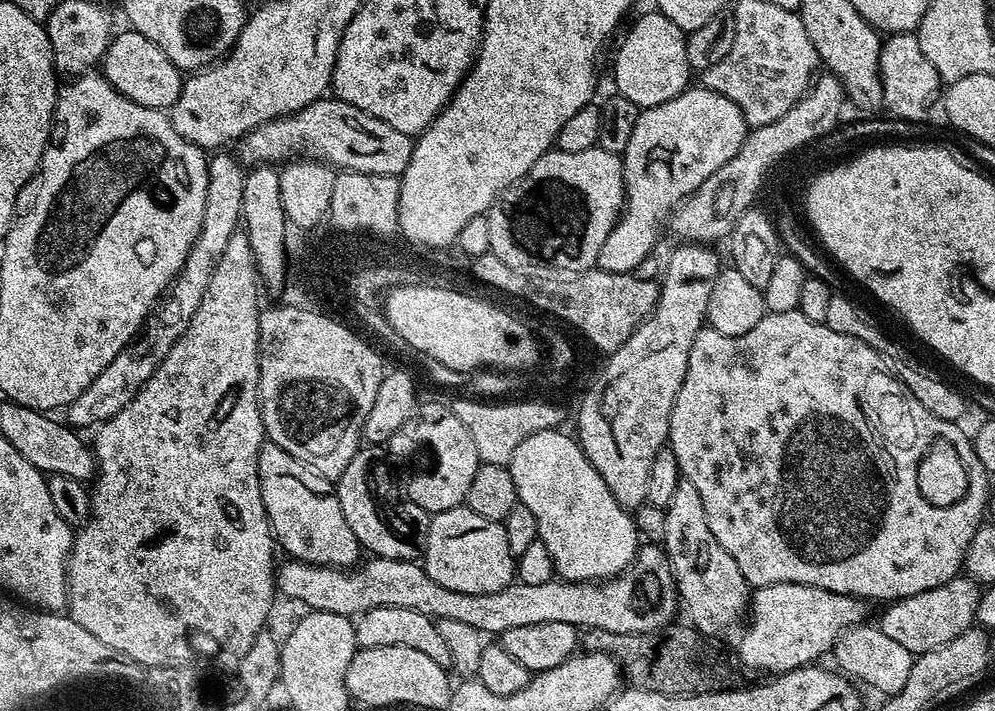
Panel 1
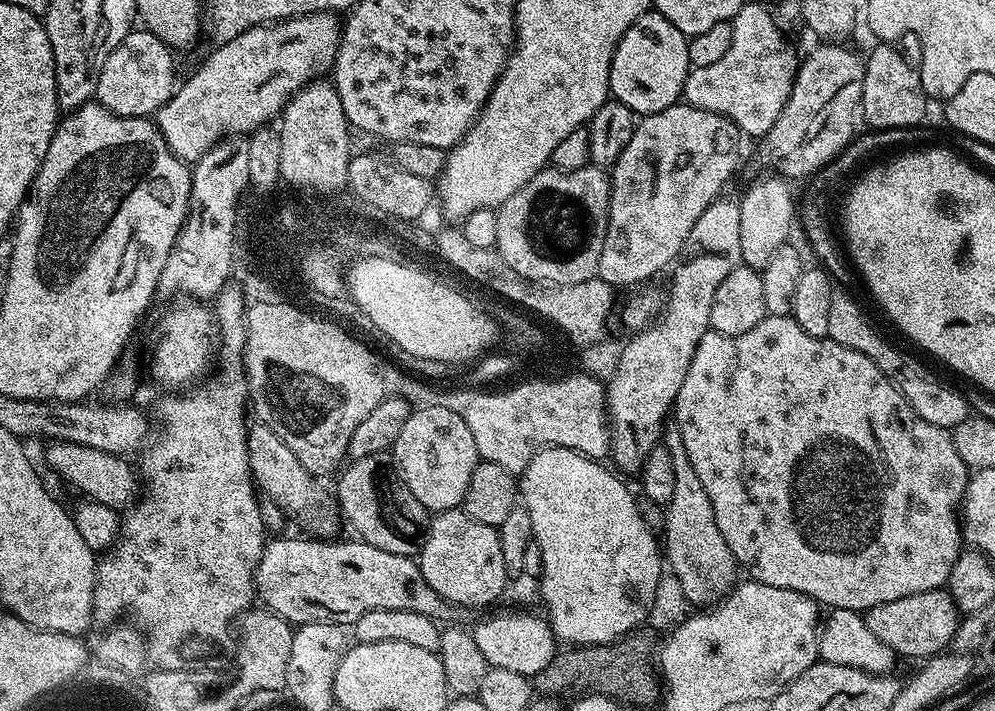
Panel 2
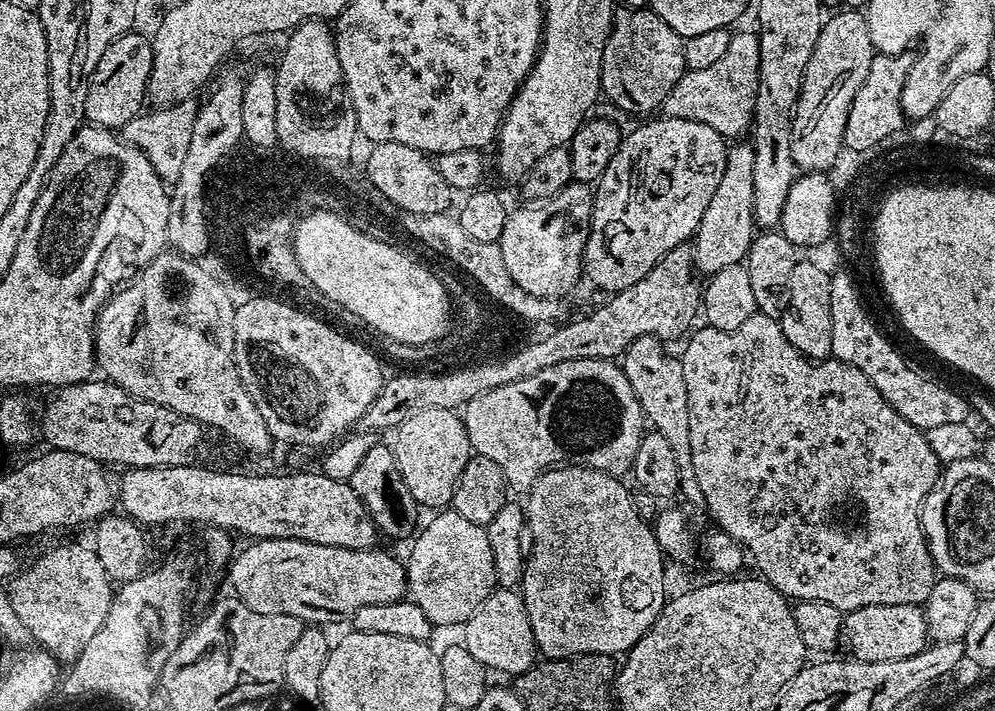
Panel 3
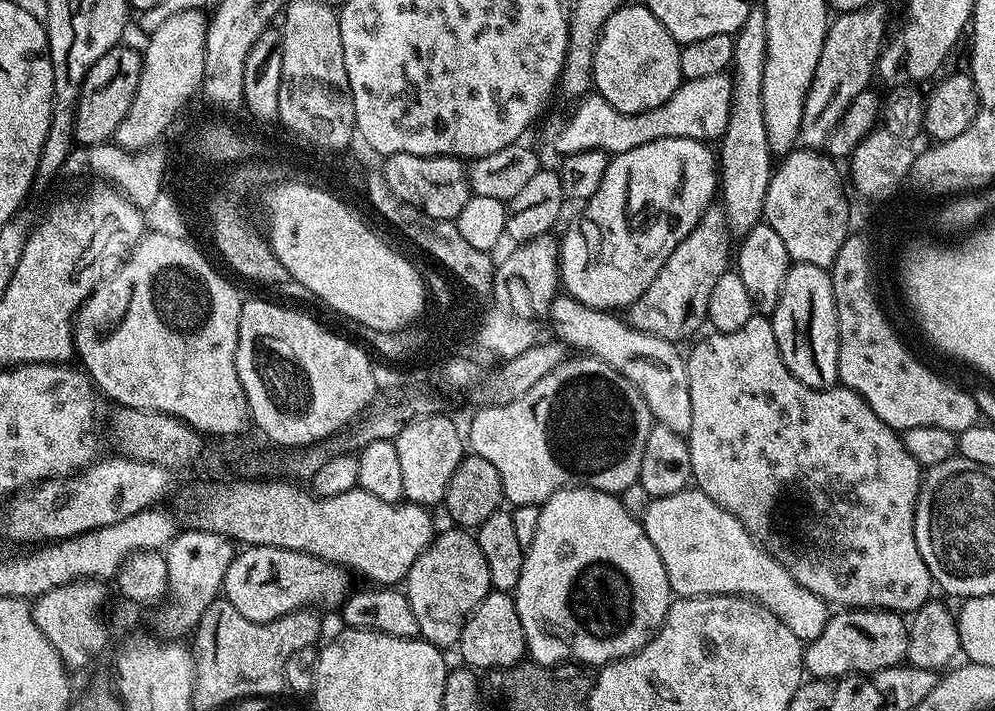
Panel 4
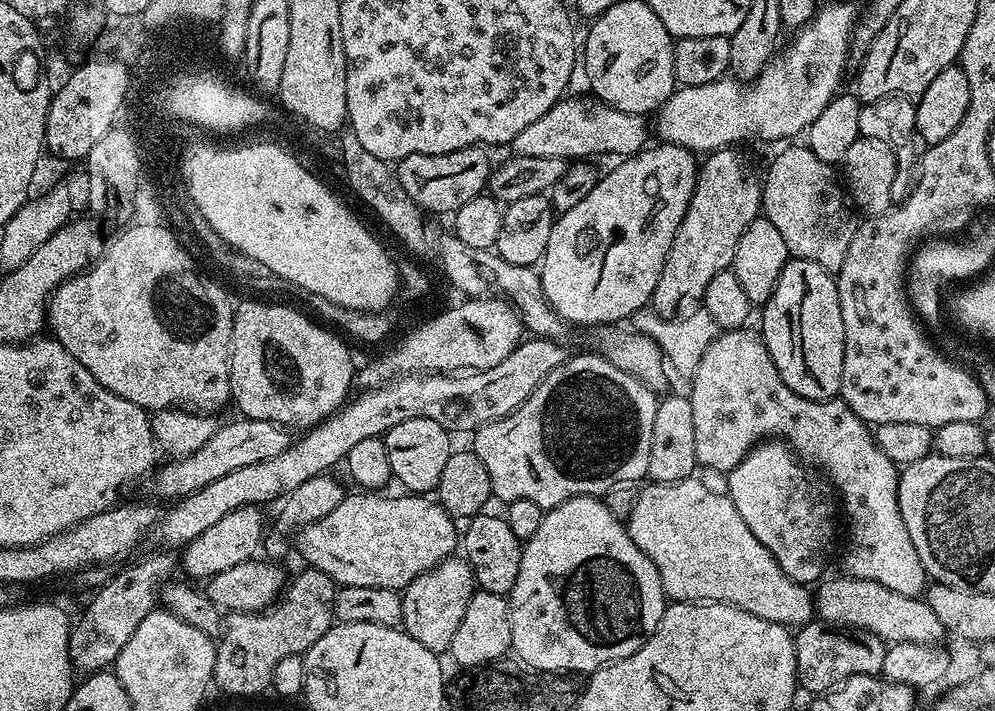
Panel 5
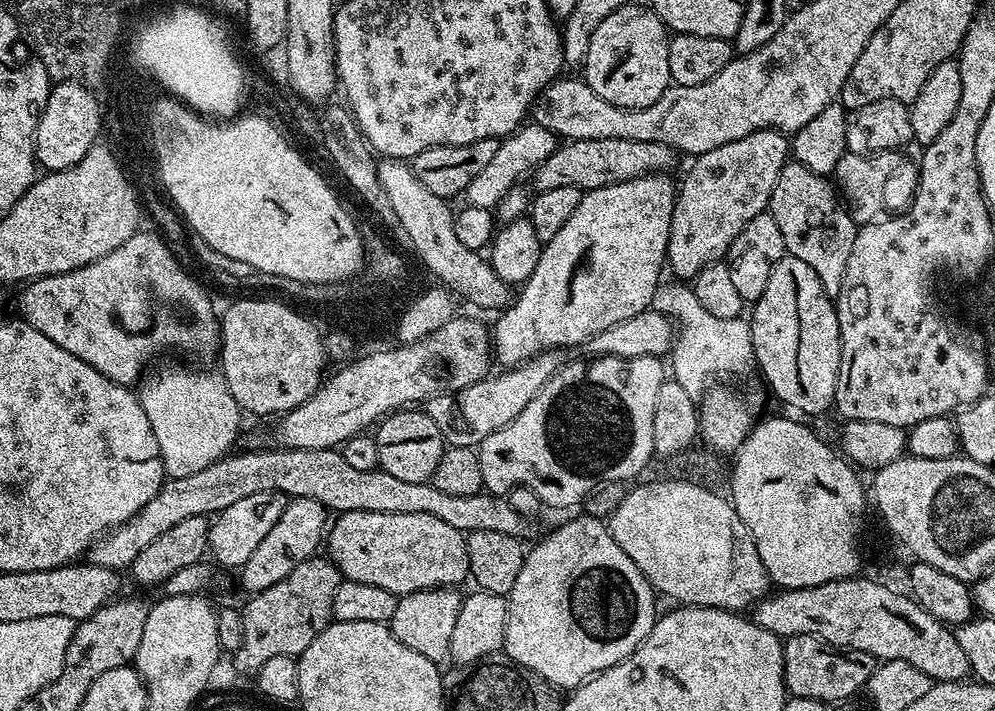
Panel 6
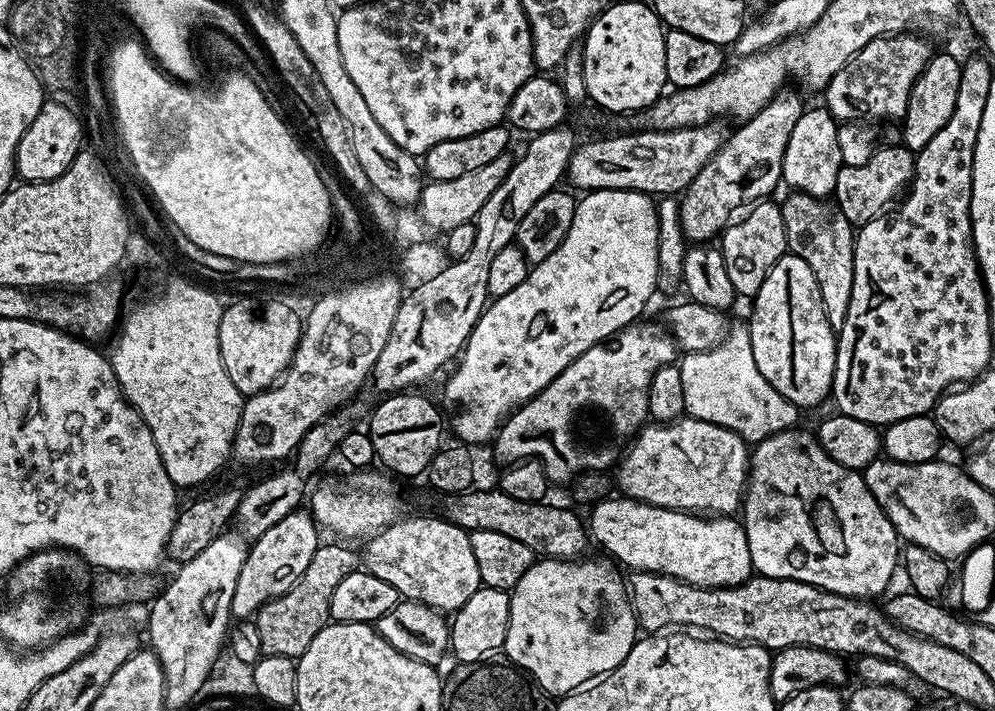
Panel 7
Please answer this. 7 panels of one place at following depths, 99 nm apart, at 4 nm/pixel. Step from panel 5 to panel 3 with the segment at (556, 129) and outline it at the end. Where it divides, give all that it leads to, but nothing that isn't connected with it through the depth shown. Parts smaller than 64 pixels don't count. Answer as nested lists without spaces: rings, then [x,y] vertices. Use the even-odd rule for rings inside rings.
[[[755,31],[752,32],[732,32],[730,46],[726,49],[726,54],[722,54],[719,62],[714,62],[714,66],[707,70],[685,71],[684,77],[676,83],[676,88],[670,90],[670,94],[665,98],[662,105],[664,116],[674,118],[686,118],[694,122],[702,122],[725,138],[740,138],[740,136],[753,127],[756,114],[756,83],[760,77],[760,38]]]

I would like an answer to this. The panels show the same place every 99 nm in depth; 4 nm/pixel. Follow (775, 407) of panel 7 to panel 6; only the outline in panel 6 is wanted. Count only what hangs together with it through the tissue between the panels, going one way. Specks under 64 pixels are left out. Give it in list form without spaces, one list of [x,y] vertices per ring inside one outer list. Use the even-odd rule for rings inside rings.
[[[662,282],[654,290],[654,298],[650,307],[656,312],[662,312],[669,318],[675,318],[680,324],[676,343],[670,353],[670,372],[680,385],[686,390],[686,394],[697,398],[703,397],[709,391],[711,382],[715,376],[740,376],[743,372],[753,371],[754,357],[752,354],[752,325],[747,319],[735,316],[734,318],[714,318],[698,302],[698,298],[692,293],[691,287],[684,282]]]

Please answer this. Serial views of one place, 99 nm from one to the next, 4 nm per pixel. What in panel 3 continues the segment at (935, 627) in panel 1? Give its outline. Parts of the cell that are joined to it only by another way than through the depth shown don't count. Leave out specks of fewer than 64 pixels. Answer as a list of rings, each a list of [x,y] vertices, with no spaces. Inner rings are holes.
[[[919,604],[862,606],[843,617],[842,628],[846,633],[846,644],[848,640],[852,647],[851,655],[866,662],[910,658],[930,644],[928,622],[923,607]]]

